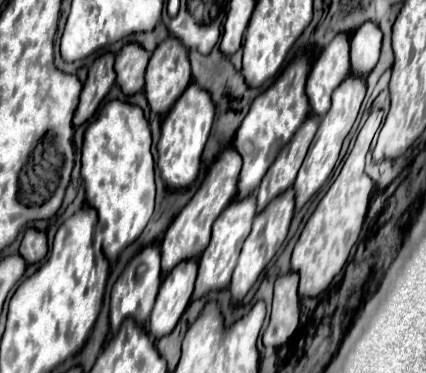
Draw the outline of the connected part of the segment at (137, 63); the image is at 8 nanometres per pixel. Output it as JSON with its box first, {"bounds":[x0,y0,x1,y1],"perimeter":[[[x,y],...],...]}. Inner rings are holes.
{"bounds":[116,42,150,94],"perimeter":[[[128,42],[116,56],[116,82],[126,94],[136,94],[144,88],[144,72],[148,66],[150,54],[138,44]]]}

